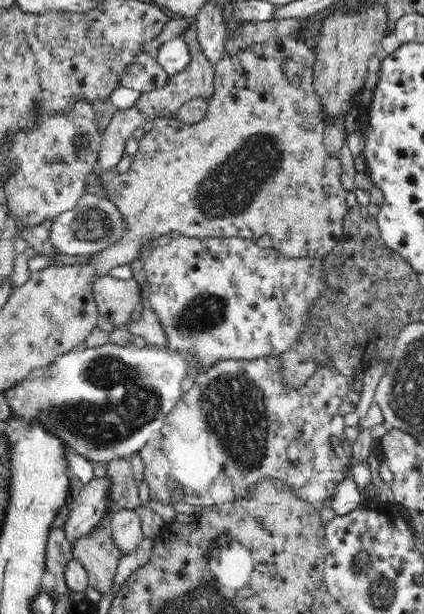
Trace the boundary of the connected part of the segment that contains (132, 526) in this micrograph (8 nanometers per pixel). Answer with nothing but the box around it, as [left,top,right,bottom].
[109,509,145,556]

